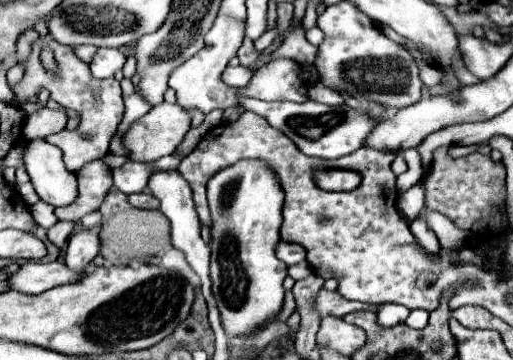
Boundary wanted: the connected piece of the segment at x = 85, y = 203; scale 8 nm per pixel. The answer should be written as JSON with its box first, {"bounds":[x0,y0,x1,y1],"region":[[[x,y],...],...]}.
{"bounds":[55,161,113,222],"region":[[[91,161],[75,171],[75,175],[79,181],[79,197],[69,207],[55,208],[59,221],[79,222],[83,215],[99,209],[105,193],[113,185],[109,167],[103,161]]]}

